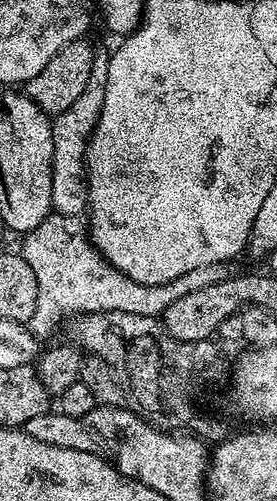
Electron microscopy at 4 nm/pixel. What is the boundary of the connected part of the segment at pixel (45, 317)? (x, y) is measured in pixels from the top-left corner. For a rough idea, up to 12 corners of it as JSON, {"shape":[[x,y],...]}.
{"shape":[[82,215],[24,235],[37,279],[34,336],[105,311],[160,317],[189,292],[242,273],[217,261],[165,285],[109,265]]}

